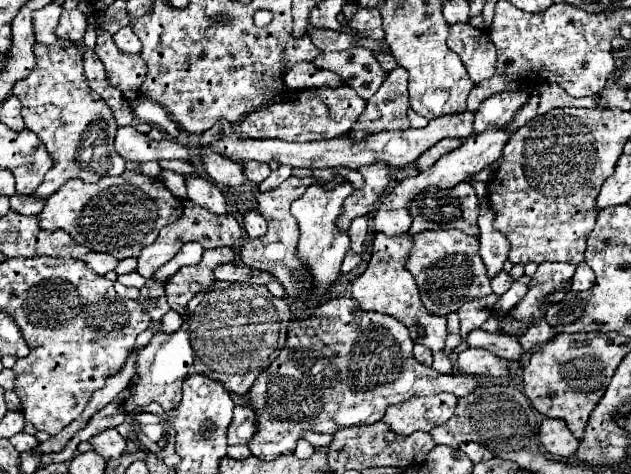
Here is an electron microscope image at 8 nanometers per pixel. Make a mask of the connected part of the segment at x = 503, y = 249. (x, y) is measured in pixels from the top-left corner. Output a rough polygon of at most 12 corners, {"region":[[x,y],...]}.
{"region":[[482,203],[480,257],[494,279],[508,259],[508,239],[492,229],[494,213]]}

